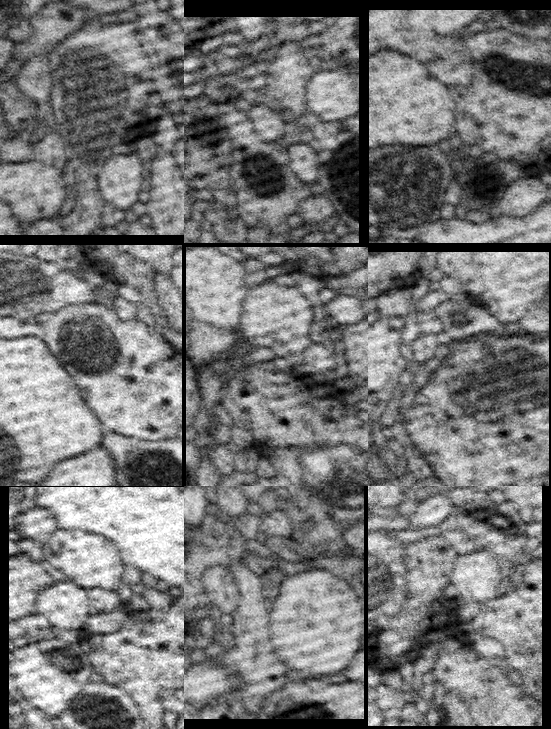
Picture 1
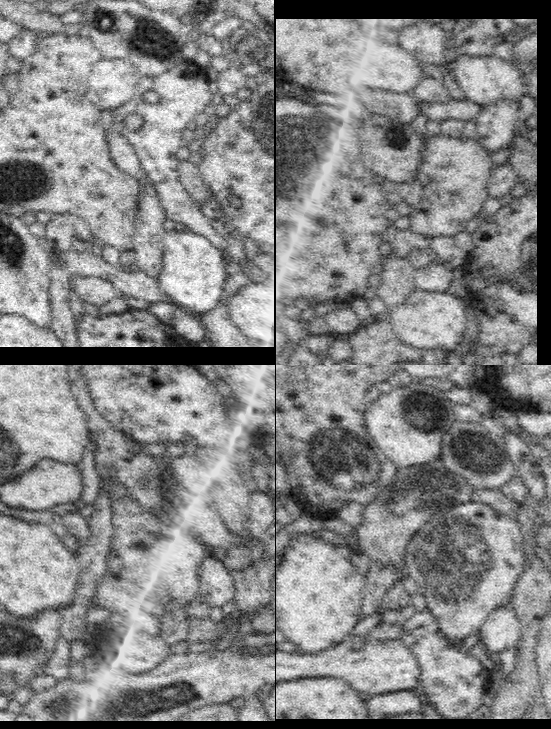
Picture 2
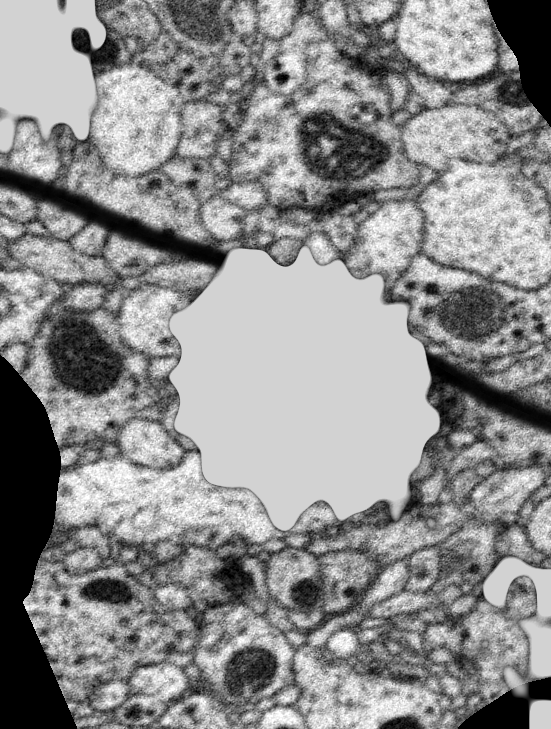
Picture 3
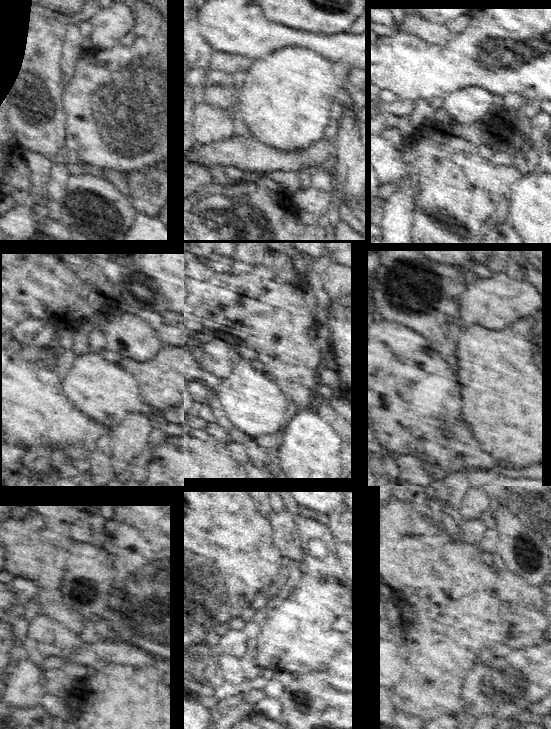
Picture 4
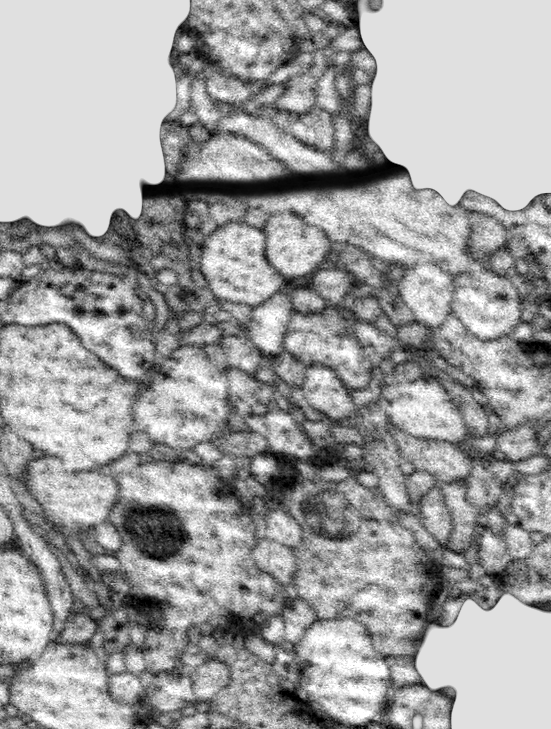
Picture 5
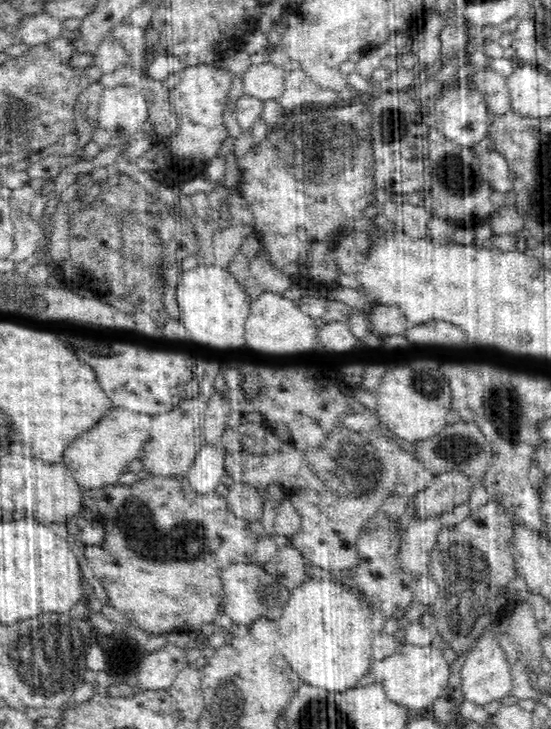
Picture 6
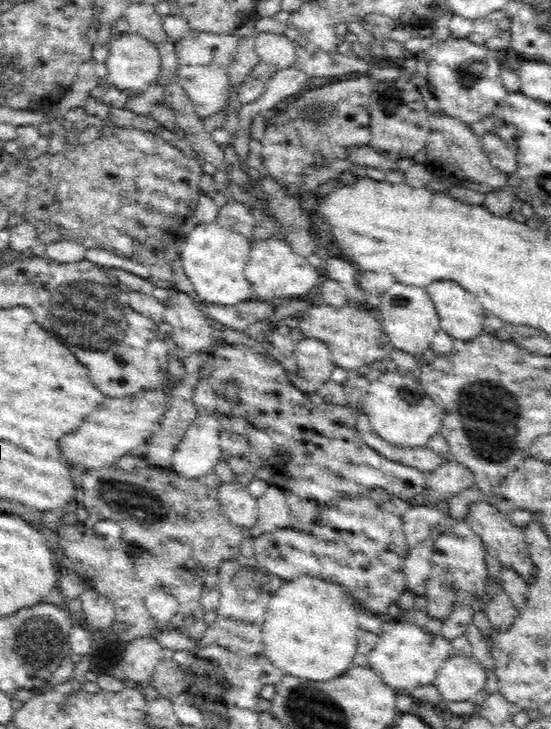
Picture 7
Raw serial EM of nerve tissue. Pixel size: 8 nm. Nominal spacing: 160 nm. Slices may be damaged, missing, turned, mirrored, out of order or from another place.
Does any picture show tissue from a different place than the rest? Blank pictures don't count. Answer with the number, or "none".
none

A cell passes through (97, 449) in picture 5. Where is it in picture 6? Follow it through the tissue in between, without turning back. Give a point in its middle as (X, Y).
(34, 398)

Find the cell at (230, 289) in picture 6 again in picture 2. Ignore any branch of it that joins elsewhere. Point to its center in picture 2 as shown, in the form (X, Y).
(193, 272)

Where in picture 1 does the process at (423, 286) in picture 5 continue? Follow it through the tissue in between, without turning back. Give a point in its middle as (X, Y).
(66, 608)

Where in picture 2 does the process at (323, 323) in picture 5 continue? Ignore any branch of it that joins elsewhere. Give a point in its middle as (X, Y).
(376, 351)

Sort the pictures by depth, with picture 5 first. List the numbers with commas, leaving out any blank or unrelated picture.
5, 3, 7, 6, 1, 4, 2

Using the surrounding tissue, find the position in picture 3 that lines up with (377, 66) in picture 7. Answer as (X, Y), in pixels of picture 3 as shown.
(334, 629)

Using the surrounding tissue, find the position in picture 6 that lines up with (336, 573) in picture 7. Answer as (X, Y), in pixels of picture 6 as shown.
(354, 584)

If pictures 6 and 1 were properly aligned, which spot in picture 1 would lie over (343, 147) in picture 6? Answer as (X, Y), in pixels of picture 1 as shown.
(527, 381)

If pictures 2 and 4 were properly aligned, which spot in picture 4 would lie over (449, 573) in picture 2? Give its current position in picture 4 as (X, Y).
(141, 103)

